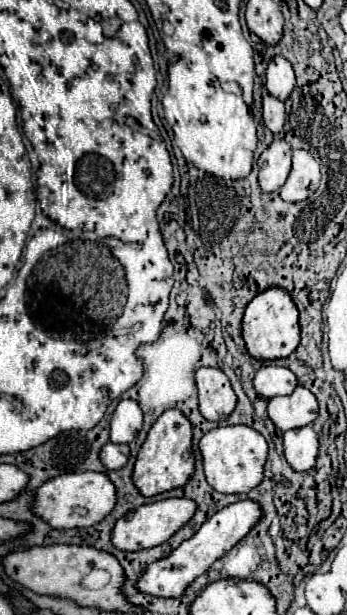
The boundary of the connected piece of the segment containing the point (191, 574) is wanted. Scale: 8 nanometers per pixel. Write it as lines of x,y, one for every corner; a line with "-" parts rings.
240,500
234,502
222,510
218,510
210,520
206,520
200,530
186,542
182,542
170,556
152,562
146,572
140,576
138,580
138,588
146,594
154,594
154,596
166,596
166,598
178,598
184,594
184,590
204,572
208,572
208,568
220,558
224,556
228,550
232,550
252,528
254,524
258,524
258,520
262,518
262,508
258,502
254,500

